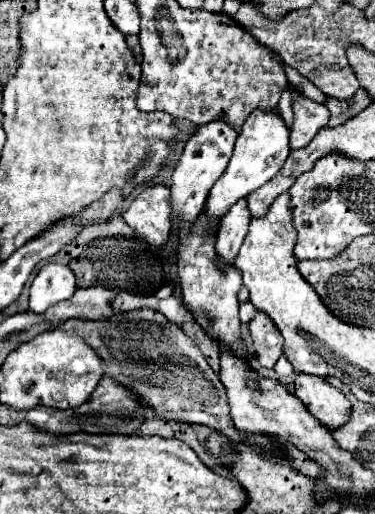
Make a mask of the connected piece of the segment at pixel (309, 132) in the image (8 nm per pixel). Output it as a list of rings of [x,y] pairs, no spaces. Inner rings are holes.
[[[294,91],[293,98],[294,120],[290,147],[292,149],[302,149],[312,141],[312,137],[318,133],[318,129],[328,123],[330,111],[326,109],[326,105],[308,99],[300,91]]]

